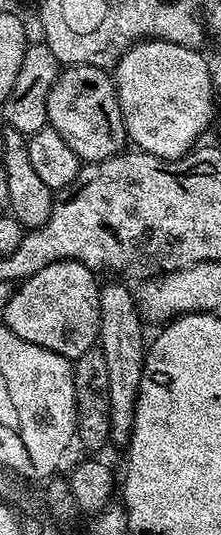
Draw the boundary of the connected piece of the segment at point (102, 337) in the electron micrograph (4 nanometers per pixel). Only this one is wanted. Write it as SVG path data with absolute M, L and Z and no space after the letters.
M103 285L98 292L102 324L98 342L108 360L108 404L110 405L110 441L116 447L129 447L136 420L138 389L144 372L147 347L142 346L142 322L135 295L126 286Z

